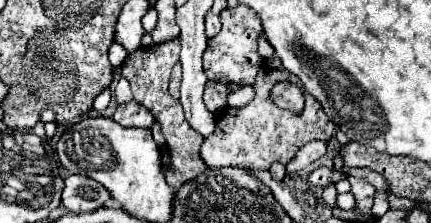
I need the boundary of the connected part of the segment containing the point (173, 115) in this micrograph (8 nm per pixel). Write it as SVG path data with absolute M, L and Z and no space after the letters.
M170 40L164 44L152 44L148 48L138 48L136 52L128 54L124 64L122 64L122 78L126 78L132 86L132 94L134 94L134 102L138 102L140 106L144 106L148 112L152 112L152 116L160 122L162 132L166 136L166 148L170 152L172 158L172 170L166 172L166 180L170 182L170 186L174 186L176 190L196 178L198 174L202 174L206 170L202 158L198 156L200 144L202 144L202 136L198 132L192 130L192 126L186 122L184 112L182 112L182 104L178 100L174 100L168 92L168 80L170 80L170 72L172 66L180 60L180 42Z

